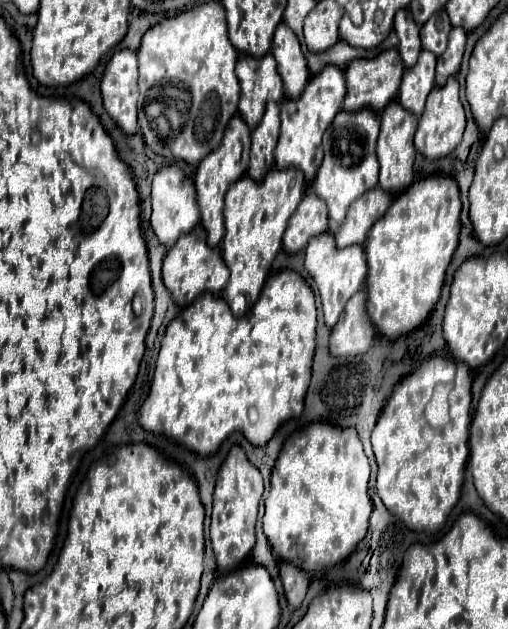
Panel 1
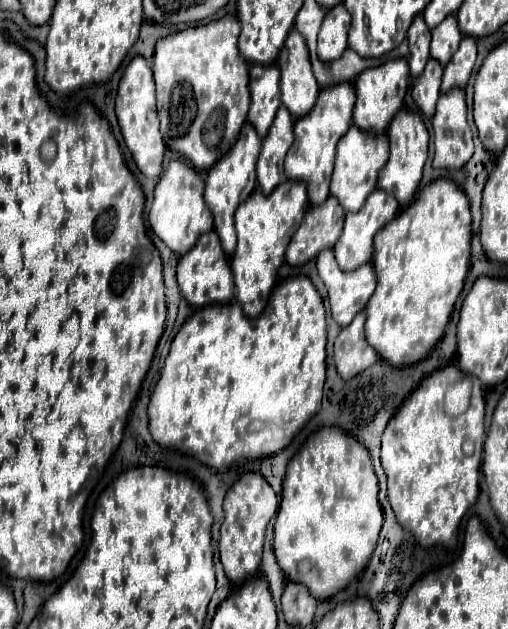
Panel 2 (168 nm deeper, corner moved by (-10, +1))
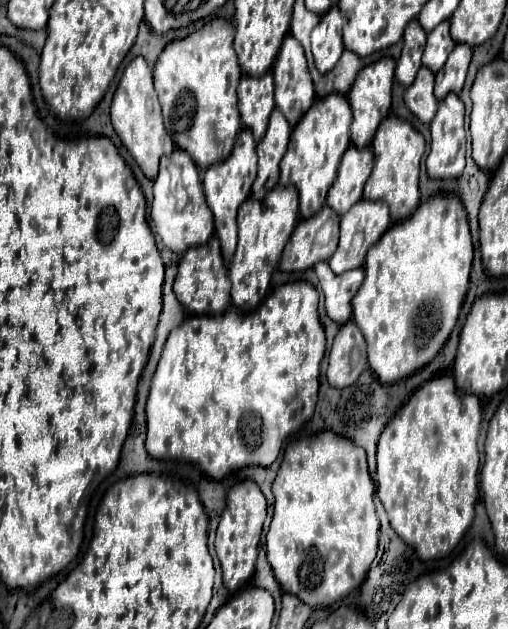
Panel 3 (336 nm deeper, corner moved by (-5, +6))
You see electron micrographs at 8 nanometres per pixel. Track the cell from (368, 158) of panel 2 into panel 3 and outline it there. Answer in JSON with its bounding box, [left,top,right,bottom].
[327,147,373,215]

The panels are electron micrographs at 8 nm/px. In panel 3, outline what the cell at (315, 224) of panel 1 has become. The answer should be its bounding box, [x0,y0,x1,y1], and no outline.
[279,207,339,273]

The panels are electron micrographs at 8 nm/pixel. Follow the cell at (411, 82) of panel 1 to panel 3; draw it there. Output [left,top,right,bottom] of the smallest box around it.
[405,67,439,125]

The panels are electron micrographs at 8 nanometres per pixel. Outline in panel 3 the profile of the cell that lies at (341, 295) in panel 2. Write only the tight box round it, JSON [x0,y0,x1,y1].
[315,263,363,325]

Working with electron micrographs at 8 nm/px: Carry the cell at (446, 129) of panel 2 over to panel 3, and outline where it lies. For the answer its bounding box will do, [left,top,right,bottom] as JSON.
[427,93,465,179]

